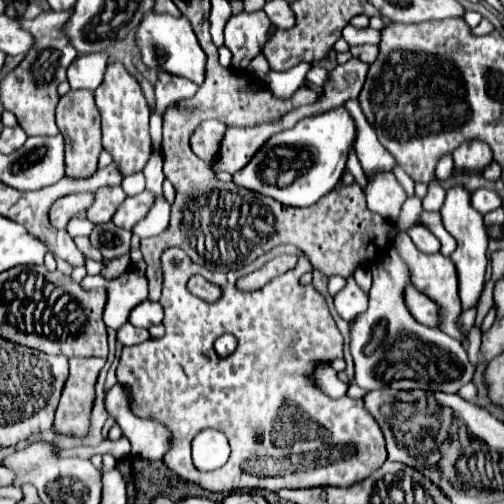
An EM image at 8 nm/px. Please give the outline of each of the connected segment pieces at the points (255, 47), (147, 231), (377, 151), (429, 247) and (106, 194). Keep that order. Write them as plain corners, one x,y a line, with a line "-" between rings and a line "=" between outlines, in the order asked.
264,10
240,12
228,20
224,38
224,44
232,52
232,68
246,70
250,60
262,52
270,38
270,20
=
156,198
156,204
148,212
148,218
140,220
132,228
132,232
138,234
140,238
156,236
156,234
160,234
168,226
168,216
170,216
170,204
164,198
=
358,98
352,102
346,102
344,108
352,114
356,122
356,154
362,164
362,170
394,170
396,162
390,158
390,154
380,146
376,132
372,126
366,122
364,112
360,110
=
414,226
408,234
420,252
424,252
424,254
438,254
440,252
440,240
426,226
=
106,186
96,192
96,200
92,204
92,210
86,212
86,218
90,222
108,222
116,214
118,206
124,202
126,194
120,190
120,186

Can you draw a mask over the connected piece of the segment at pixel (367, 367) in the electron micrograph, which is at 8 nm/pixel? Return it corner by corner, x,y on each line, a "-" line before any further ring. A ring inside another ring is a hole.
390,248
384,258
380,258
378,262
370,266
370,270
372,270
374,284
368,292
368,298
370,298
368,310
364,314
358,314
350,322
350,352
354,358
354,382
368,392
378,390
378,388
392,388
392,390
414,390
414,388
428,390
430,388
430,390
440,390
440,392
458,392
464,384
472,380
474,366
468,362
466,348
458,340
450,338
440,328
432,328
432,326
424,326
416,322
412,314
408,312
408,308
404,306
402,292
410,276
398,252

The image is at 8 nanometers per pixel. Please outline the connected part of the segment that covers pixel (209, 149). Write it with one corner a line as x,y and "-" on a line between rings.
206,120
202,122
194,132
192,132
192,138
190,138
190,146
192,146
192,152
202,158
204,162
212,164
216,152
218,152
218,142
224,134
226,126
218,120

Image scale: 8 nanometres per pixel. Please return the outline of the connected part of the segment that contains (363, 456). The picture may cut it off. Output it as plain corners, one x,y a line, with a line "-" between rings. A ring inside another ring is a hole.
278,246
278,248
272,248
270,252
262,254
260,258
256,258
252,264
240,268
240,270
232,270
232,272
210,272
202,266
198,266
196,262
192,262
188,258
188,254
180,248
168,248
164,254
162,254
162,272
164,272
164,286
162,286
162,296
160,296
160,304
164,306
164,324
166,324
166,334
158,340
146,340
142,344
136,344
136,346
126,346
122,350
122,356
120,356
120,364
118,364
118,370
116,370
116,376
118,376
118,382
130,386
132,390
132,412
138,416
138,418
144,418
144,420
154,420
154,422
160,422
164,426
168,426
170,434
172,434
172,446
168,450
168,454
164,454
164,464
176,472
180,478
188,480
188,482
194,482
198,486
202,486
204,490
208,492
234,492
234,490
272,490
272,492
278,492
280,488
310,488
310,486
352,486
356,482
362,482
364,478
368,478
374,470
378,470
384,462
386,462
386,448
384,448
384,436
380,432
380,426
376,424
376,420
366,412
362,400
352,400
352,398
340,398
340,400
332,400
328,398
326,394
322,394
318,388
314,388
310,384
310,380
306,378
316,364
320,364
322,360
334,360
334,358
342,358
342,336
334,324
334,318
330,316
328,308
326,308
326,302
324,298
312,288
312,286
300,286
298,284
298,278
304,274
304,272
312,272
312,264
308,262
308,258
304,258
304,254
300,254
300,250
296,250
294,246
-
278,254
296,254
300,256
298,258
298,264
294,270
270,280
264,288
260,290
252,290
252,292
244,292
244,290
238,290
236,288
236,280
240,276
246,276
258,268
262,268
268,258
276,258
-
194,274
202,274
206,280
222,286
224,290
224,296
218,300
218,302
204,302
200,300
198,296
194,296
188,288
186,288
186,282
190,276
-
222,334
234,334
236,340
238,340
238,346
236,350
222,358
216,354
214,350
214,342
218,336
-
202,428
214,428
214,430
220,430
226,434
228,442
230,442
230,448
232,448
232,454
228,458
228,462
218,468
218,470
212,470
212,472
200,472
194,464
192,464
192,458
190,458
190,442
194,438
194,434
198,434

